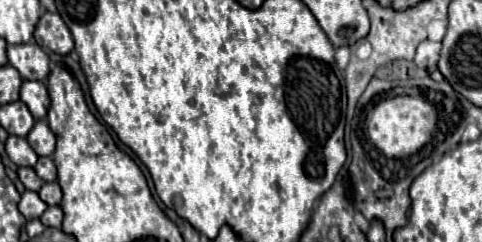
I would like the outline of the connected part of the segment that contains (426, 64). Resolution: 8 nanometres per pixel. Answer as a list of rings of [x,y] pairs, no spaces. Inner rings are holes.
[[[423,41],[423,43],[419,43],[413,63],[415,63],[417,67],[421,67],[421,69],[435,67],[437,61],[439,61],[439,49],[441,49],[441,43],[433,43],[433,41]]]

